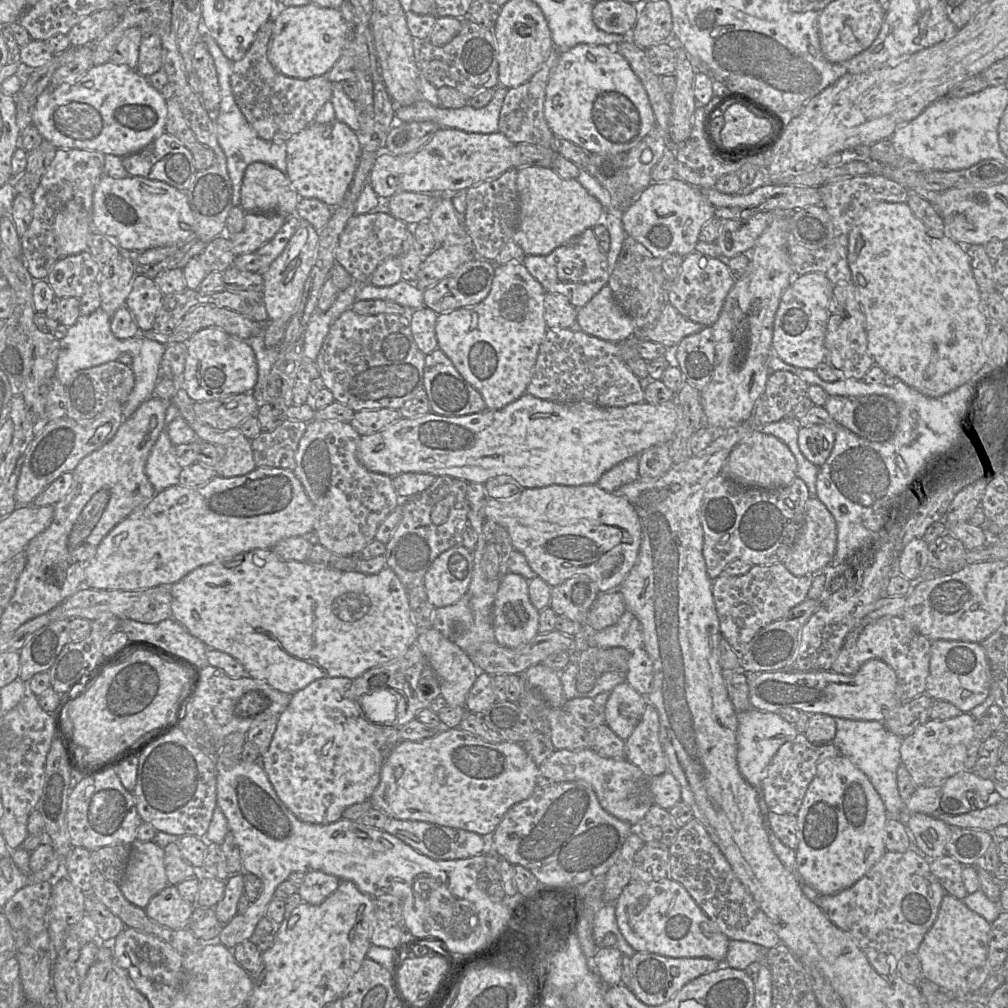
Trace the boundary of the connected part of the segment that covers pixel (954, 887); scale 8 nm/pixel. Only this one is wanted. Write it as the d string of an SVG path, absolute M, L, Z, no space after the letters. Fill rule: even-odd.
M945 854L930 863L932 873L938 878L946 893L963 900L967 890L962 880L964 865L949 854Z

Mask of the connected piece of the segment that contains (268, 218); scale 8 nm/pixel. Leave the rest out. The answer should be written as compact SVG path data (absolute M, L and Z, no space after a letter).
M245 212L243 230L234 236L228 236L234 255L256 252L274 237L286 218L288 217L279 214Z

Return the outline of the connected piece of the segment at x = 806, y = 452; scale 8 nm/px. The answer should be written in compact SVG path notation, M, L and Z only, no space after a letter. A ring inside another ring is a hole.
M825 425L800 427L798 445L803 455L820 467L829 457L835 442L835 432Z

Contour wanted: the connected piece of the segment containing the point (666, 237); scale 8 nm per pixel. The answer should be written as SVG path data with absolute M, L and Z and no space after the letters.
M677 176L666 181L652 181L621 214L627 237L645 246L657 259L671 254L684 257L695 251L702 227L714 217L715 209L703 195L702 189Z

